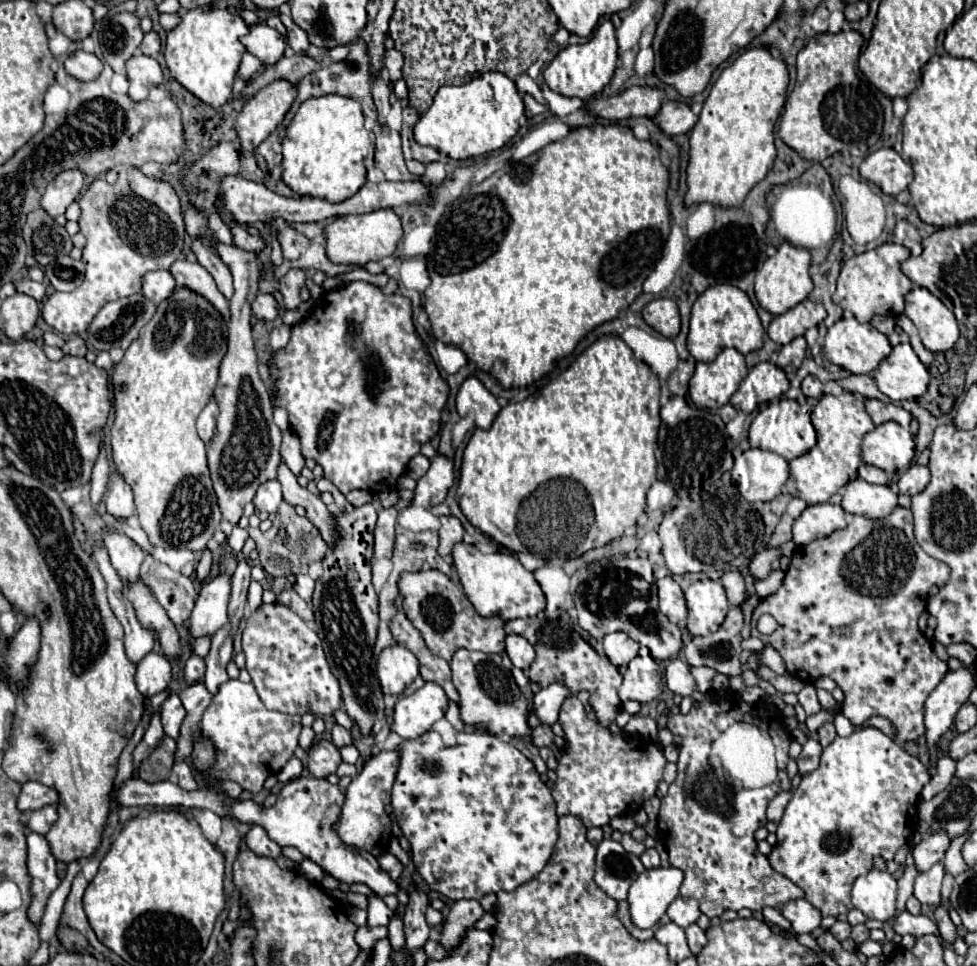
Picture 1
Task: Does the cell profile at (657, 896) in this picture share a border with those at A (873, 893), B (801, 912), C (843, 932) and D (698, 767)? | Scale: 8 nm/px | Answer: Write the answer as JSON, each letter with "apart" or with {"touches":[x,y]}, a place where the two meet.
{"A":"apart","B":"apart","C":"apart","D":{"touches":[683,876]}}

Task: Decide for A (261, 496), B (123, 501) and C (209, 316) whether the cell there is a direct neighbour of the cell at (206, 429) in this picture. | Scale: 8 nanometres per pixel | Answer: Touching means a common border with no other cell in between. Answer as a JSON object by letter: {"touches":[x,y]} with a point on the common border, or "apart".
{"A":"apart","B":"apart","C":{"touches":[197,419]}}

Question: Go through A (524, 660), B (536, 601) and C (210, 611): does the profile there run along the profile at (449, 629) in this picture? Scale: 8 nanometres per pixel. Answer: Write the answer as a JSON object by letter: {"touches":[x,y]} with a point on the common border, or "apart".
{"A":{"touches":[504,640]},"B":{"touches":[475,608]},"C":"apart"}

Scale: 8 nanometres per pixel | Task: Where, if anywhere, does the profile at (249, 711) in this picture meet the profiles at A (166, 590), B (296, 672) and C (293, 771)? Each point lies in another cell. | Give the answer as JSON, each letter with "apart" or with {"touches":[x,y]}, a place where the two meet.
{"A":"apart","B":{"touches":[267,707]},"C":{"touches":[284,766]}}

